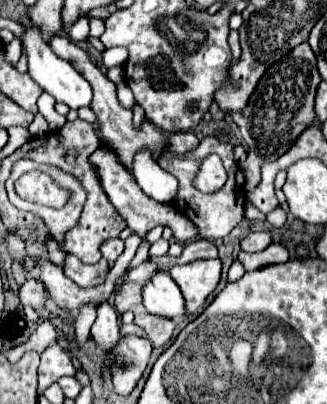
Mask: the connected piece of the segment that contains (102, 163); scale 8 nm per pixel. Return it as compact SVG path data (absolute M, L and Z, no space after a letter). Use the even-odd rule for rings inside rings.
M98 148L90 156L90 164L96 168L100 186L106 192L108 200L112 202L112 206L116 208L116 212L126 220L126 224L128 224L128 228L132 232L138 232L142 236L142 243L134 256L134 260L130 262L130 268L136 268L138 264L142 264L148 259L151 244L146 240L146 232L152 230L154 226L158 226L158 224L170 226L172 232L174 232L174 238L180 240L180 242L188 242L198 234L198 228L192 224L192 220L188 216L184 216L178 208L166 208L166 204L158 204L156 200L148 198L140 190L140 186L136 184L134 176L130 172L126 172L126 168L122 168L122 164L118 164L118 160L114 160L114 152L106 152L106 148Z

